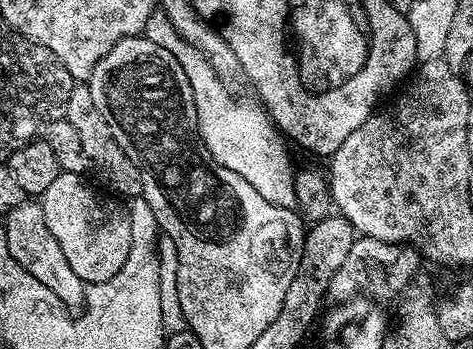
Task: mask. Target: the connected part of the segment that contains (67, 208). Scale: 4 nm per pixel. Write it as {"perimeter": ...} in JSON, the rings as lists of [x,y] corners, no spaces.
{"perimeter":[[[59,170],[56,181],[52,181],[40,196],[40,202],[44,221],[48,221],[48,230],[52,237],[56,237],[68,265],[72,265],[76,277],[89,285],[108,281],[108,277],[116,277],[116,273],[120,273],[120,265],[128,261],[128,253],[132,249],[132,225],[123,204],[121,207],[113,203],[118,201],[105,194],[97,195],[78,174],[77,170]]]}

